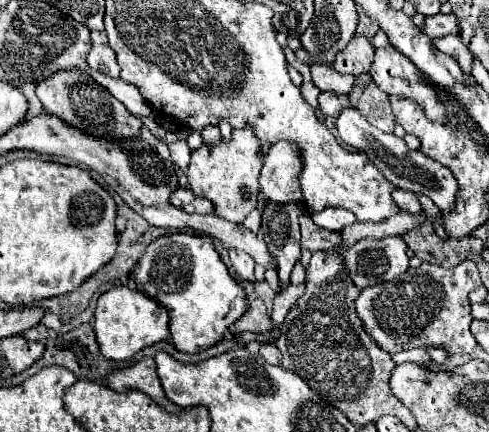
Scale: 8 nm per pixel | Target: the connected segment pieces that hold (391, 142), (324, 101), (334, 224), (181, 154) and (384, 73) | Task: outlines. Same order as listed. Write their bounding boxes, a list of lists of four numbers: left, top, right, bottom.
[[336,108,458,212],[318,92,350,116],[311,207,356,231],[170,140,190,168],[370,46,448,124]]

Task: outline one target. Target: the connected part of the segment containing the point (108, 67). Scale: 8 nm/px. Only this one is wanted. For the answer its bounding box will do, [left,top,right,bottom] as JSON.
[88,44,120,78]

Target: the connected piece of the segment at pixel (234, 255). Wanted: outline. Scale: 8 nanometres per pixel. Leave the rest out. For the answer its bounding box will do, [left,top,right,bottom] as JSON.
[230,248,254,280]

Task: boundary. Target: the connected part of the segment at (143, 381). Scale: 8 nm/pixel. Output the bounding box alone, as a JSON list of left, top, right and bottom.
[108,358,180,412]

